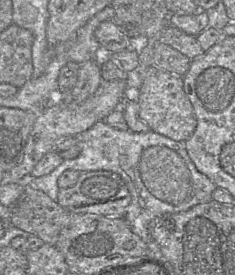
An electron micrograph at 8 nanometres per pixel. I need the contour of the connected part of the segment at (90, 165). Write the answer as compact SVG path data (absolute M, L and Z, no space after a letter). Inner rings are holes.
M105 121L97 122L79 134L77 139L81 145L78 157L63 160L45 176L29 178L29 184L57 201L57 180L67 170L80 173L105 170L117 173L131 195L124 218L132 231L146 243L149 249L149 254L146 255L152 259L163 259L160 247L149 232L149 224L153 219L165 214L184 212L195 205L213 200L212 195L217 186L196 168L188 155L185 142L174 141L152 130L144 133L118 130Z

